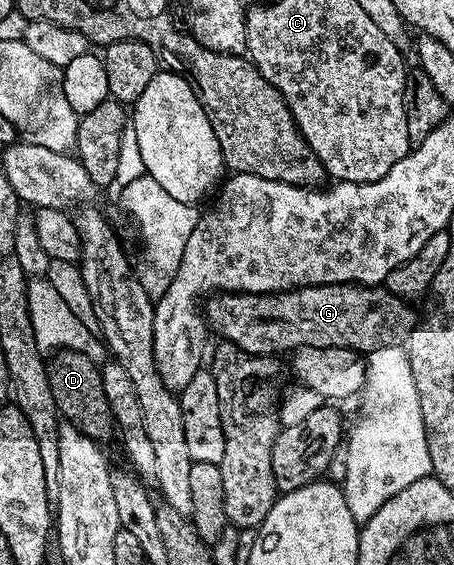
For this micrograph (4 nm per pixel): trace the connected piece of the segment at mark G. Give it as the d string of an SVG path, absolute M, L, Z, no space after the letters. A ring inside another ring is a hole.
M332 283L322 287L298 287L276 293L213 293L204 300L203 314L208 326L228 341L258 357L277 357L280 351L292 353L298 347L349 347L358 353L404 344L418 321L408 302L377 285Z

